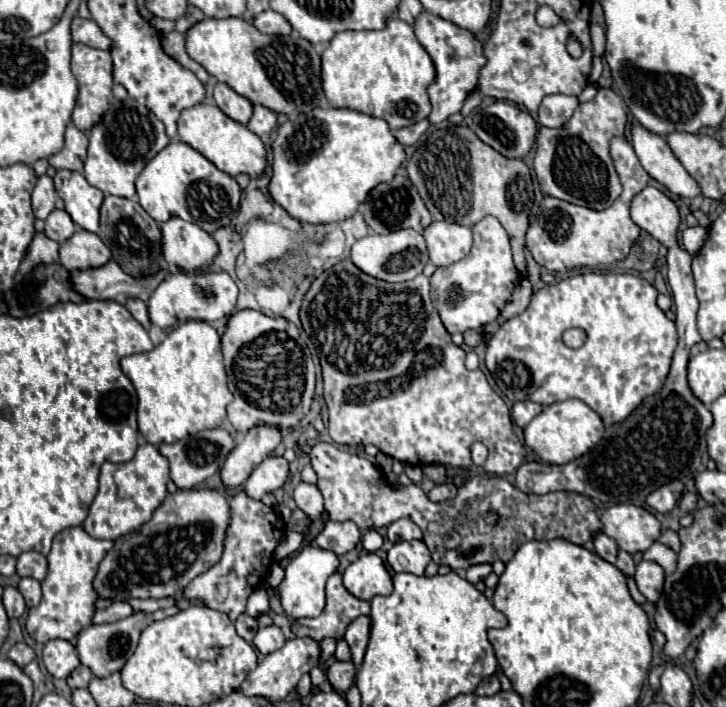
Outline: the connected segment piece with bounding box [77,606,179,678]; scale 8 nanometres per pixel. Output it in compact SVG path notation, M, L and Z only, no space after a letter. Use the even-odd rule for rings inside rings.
M171 606L167 610L157 610L153 614L147 614L147 612L137 612L129 618L123 618L123 620L117 620L117 622L111 622L111 624L93 624L89 628L85 628L81 634L79 634L79 640L77 640L77 652L79 652L79 660L81 664L89 666L91 672L99 678L103 676L109 676L111 672L117 672L125 666L125 662L133 656L135 648L137 648L137 640L139 640L139 634L155 620L163 620L167 616L173 616L177 614L179 608L177 606Z

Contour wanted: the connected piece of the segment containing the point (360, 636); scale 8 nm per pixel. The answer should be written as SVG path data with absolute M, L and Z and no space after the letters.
M359 616L351 626L347 626L345 638L351 646L351 652L355 658L363 658L369 642L369 632L371 632L371 618L369 616Z

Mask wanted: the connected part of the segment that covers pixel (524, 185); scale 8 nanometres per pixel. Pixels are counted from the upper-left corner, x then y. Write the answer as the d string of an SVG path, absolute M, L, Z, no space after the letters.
M449 126L435 130L411 156L409 178L419 190L421 198L431 198L441 210L447 222L473 226L483 216L495 216L511 238L513 260L519 272L525 276L525 232L529 226L529 212L533 206L531 172L523 160L503 158L497 150L491 150L485 142L475 138L475 132L467 126Z

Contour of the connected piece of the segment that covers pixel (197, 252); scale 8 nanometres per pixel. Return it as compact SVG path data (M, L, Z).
M169 218L161 224L163 258L181 270L199 270L211 264L217 254L215 240L199 226L181 218Z

